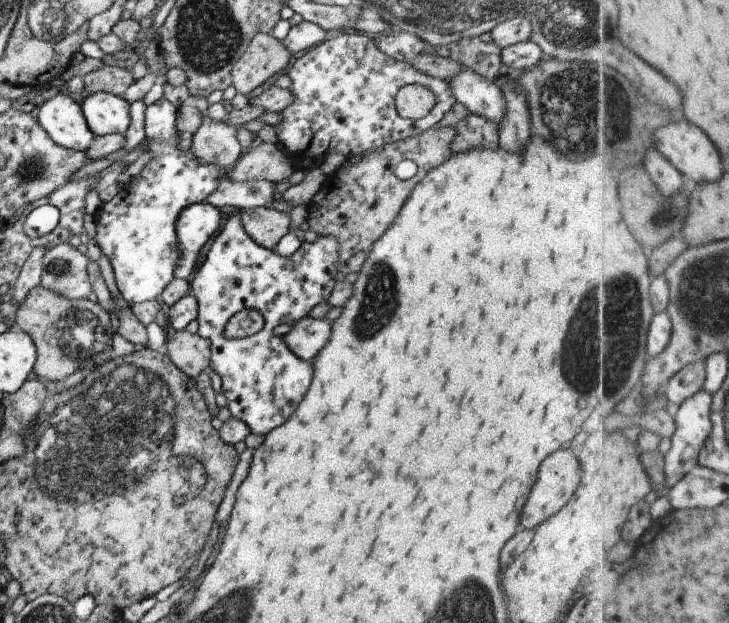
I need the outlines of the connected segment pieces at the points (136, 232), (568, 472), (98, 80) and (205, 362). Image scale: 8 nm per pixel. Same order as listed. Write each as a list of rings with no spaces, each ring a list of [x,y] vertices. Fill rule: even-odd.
[[[165,98],[155,100],[144,109],[144,120],[140,127],[147,142],[145,152],[150,155],[149,161],[129,182],[123,184],[117,194],[102,204],[101,210],[94,215],[95,242],[99,246],[100,254],[105,256],[113,269],[115,284],[123,301],[131,306],[135,303],[149,301],[160,296],[163,288],[174,278],[175,262],[177,262],[177,236],[175,236],[175,220],[179,212],[195,203],[205,203],[205,198],[215,192],[219,179],[225,170],[213,164],[201,164],[189,151],[177,148],[183,136],[175,127],[177,118],[176,108]]]
[[[559,448],[555,450],[553,454],[549,454],[549,458],[545,458],[545,462],[541,462],[539,466],[539,474],[537,474],[537,480],[529,492],[529,498],[525,500],[523,508],[521,508],[521,516],[519,516],[519,522],[523,528],[531,530],[535,528],[537,524],[541,524],[543,520],[547,520],[551,514],[555,514],[559,508],[563,508],[563,504],[571,498],[573,490],[577,488],[579,484],[579,468],[577,468],[577,460],[573,456],[571,450],[567,448]]]
[[[103,65],[82,77],[84,90],[89,94],[105,92],[124,98],[124,92],[132,84],[131,72],[115,66]]]
[[[187,330],[170,331],[165,343],[170,362],[187,378],[195,379],[209,365],[210,343]]]

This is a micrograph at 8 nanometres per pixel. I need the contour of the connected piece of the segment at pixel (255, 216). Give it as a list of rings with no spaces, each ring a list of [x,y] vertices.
[[[270,207],[243,209],[239,218],[243,232],[258,246],[273,249],[281,236],[289,233],[290,220],[288,212],[277,212]]]

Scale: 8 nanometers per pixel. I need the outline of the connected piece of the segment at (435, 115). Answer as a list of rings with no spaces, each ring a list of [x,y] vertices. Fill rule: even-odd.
[[[356,27],[331,33],[323,43],[303,52],[303,56],[289,66],[287,77],[291,81],[288,88],[291,102],[281,110],[281,122],[274,127],[276,146],[291,160],[295,171],[300,170],[301,162],[320,166],[331,152],[348,158],[359,151],[426,132],[456,103],[446,81],[385,56],[377,48],[375,38],[359,32]],[[407,84],[421,84],[435,96],[429,114],[413,122],[400,118],[394,110],[397,90]]]

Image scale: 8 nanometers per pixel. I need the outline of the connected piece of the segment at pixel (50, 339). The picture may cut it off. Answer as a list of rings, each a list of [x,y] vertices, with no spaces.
[[[37,285],[29,290],[17,308],[14,325],[27,334],[35,346],[36,360],[32,376],[39,380],[43,378],[60,385],[63,379],[83,367],[85,363],[88,366],[96,366],[114,357],[112,340],[116,336],[110,327],[109,313],[92,298],[67,300]]]

